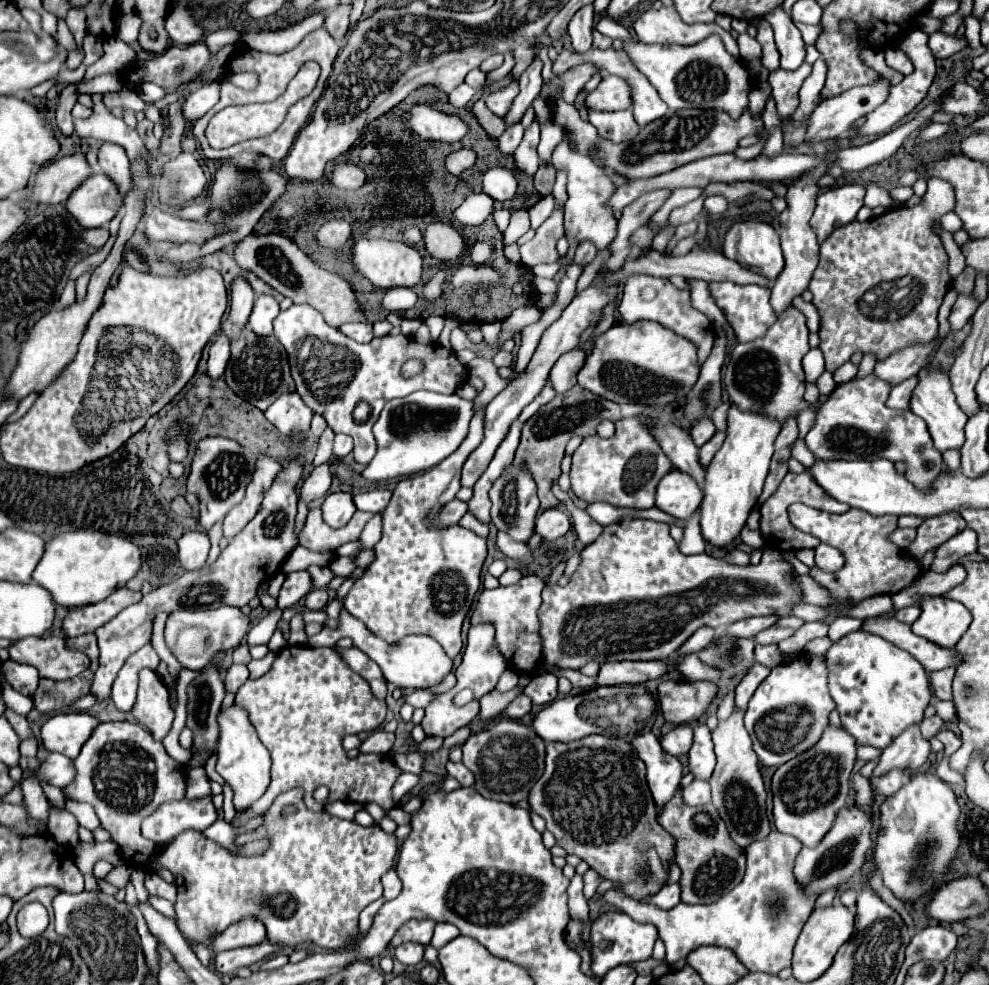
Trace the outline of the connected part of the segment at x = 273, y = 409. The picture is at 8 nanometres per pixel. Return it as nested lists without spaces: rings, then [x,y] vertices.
[[[294,393],[280,395],[266,411],[266,419],[278,427],[282,435],[290,435],[294,429],[300,431],[304,439],[310,437],[310,421],[312,421],[312,409],[302,401],[302,397]]]

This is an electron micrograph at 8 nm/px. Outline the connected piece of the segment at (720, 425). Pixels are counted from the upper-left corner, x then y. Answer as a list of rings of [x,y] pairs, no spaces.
[[[720,403],[716,409],[714,409],[714,415],[712,415],[712,421],[716,425],[718,431],[726,431],[726,411],[728,411],[730,403]]]

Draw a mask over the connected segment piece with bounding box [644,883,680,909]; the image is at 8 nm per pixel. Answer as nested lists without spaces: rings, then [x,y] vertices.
[[[678,883],[666,885],[658,895],[648,897],[644,901],[654,903],[654,905],[658,905],[662,909],[672,909],[676,903],[680,903],[680,885]]]

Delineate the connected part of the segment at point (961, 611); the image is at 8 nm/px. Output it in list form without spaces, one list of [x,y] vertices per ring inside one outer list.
[[[940,595],[924,599],[920,609],[922,613],[914,621],[912,631],[942,647],[954,647],[972,623],[972,615],[962,603]]]

